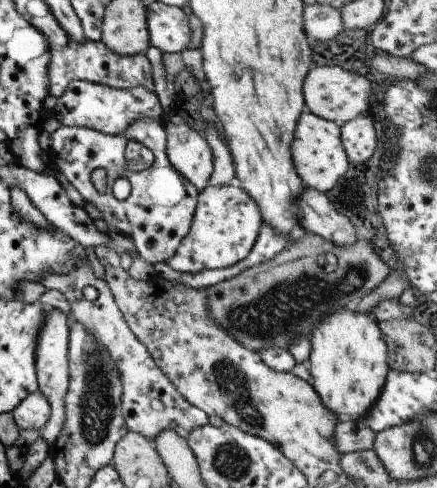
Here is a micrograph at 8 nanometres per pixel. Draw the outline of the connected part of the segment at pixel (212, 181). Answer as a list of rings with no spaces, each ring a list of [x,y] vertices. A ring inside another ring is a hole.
[[[209,127],[203,131],[203,134],[208,147],[212,150],[212,171],[207,186],[227,185],[231,182],[231,178],[235,177],[235,169],[229,149],[218,137],[215,128]]]

